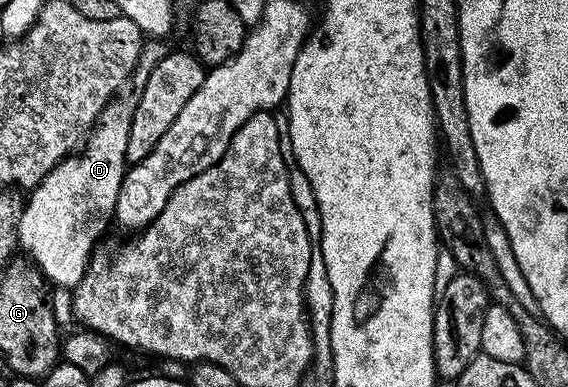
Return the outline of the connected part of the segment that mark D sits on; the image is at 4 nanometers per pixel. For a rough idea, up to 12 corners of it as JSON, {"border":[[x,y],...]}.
{"border":[[136,96],[24,202],[17,240],[76,288],[114,220]]}

